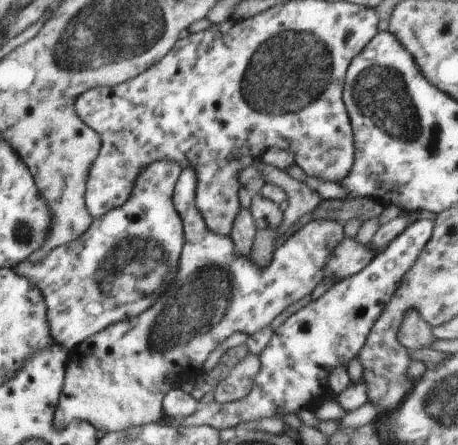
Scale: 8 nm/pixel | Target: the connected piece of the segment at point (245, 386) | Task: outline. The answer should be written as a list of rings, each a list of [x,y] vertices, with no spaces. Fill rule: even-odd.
[[[248,353],[247,356],[232,367],[227,377],[212,389],[213,402],[224,404],[245,397],[253,385],[259,364],[258,355],[253,356]]]

